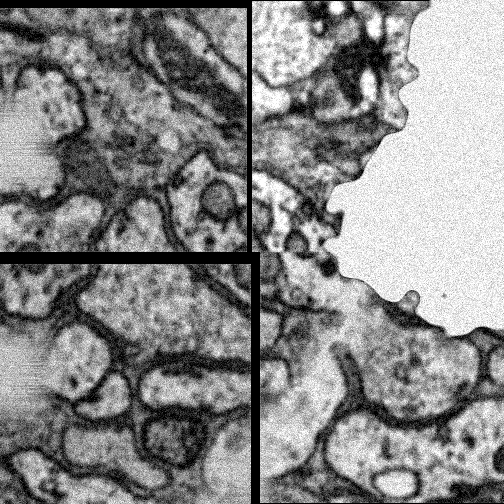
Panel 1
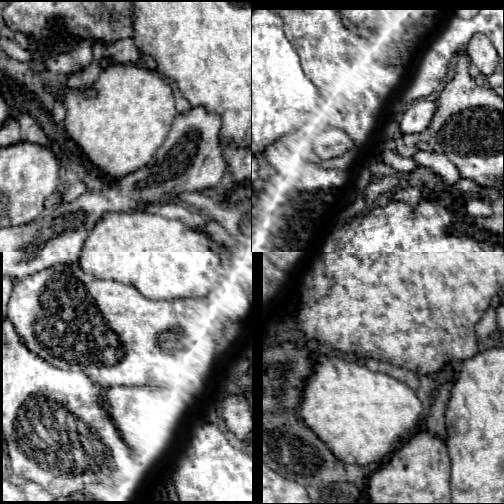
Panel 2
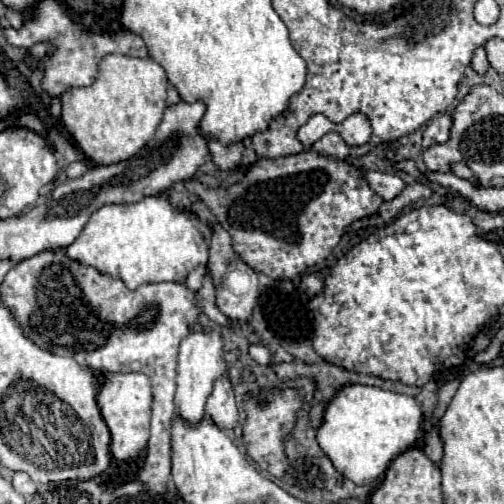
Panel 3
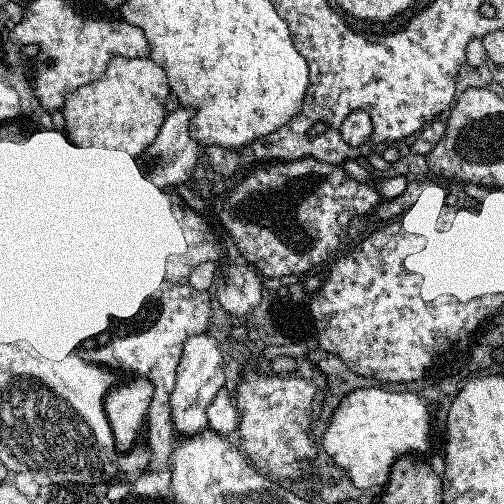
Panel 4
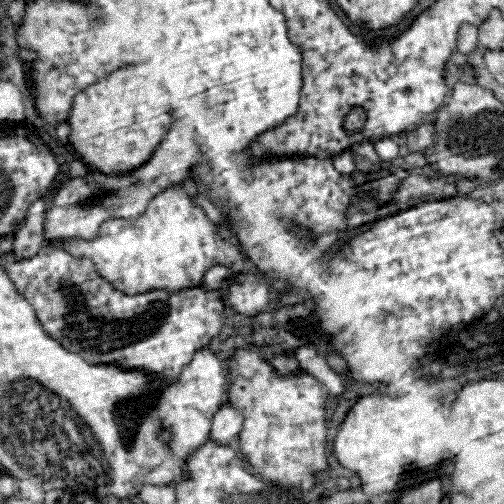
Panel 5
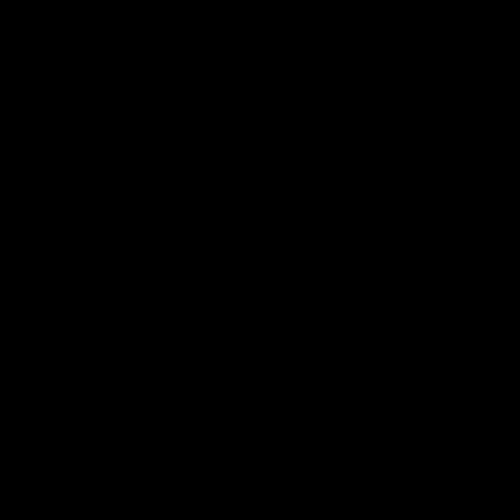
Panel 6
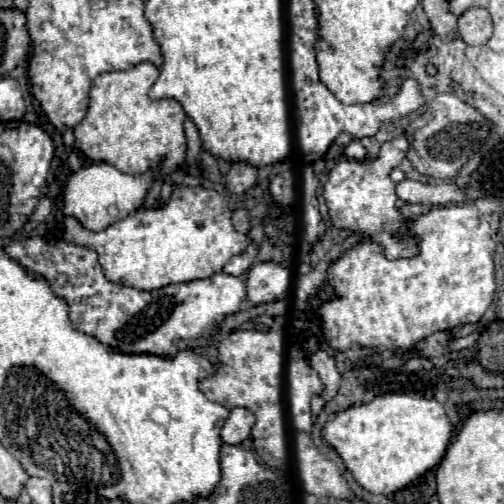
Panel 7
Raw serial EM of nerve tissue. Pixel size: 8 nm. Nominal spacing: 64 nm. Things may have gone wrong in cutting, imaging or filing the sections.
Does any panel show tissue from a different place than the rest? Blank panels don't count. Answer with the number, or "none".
1

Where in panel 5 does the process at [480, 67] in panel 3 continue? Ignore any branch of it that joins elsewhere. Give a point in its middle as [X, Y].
[468, 35]

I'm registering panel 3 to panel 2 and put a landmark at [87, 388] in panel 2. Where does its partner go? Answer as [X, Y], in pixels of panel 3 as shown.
[70, 376]

